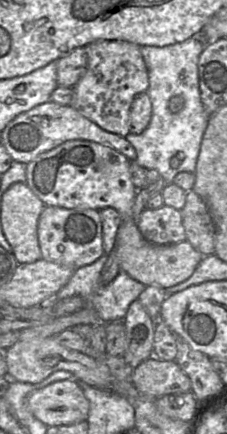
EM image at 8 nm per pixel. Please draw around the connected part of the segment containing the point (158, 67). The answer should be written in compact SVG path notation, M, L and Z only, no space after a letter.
M199 35L163 47L140 46L148 70L146 93L151 99L152 116L142 133L128 133L125 139L136 150L133 162L147 170L157 170L165 186L172 184L178 173L194 173L196 169L202 138L211 115L206 112L199 91L198 60L204 47Z

